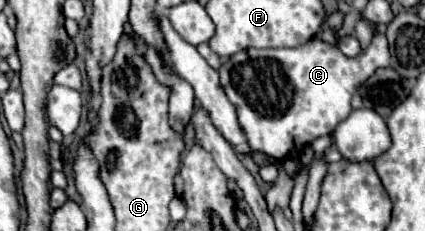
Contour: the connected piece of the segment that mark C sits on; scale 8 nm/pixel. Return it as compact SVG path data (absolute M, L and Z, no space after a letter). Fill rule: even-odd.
M376 33L370 47L360 53L356 59L348 59L342 55L338 47L324 43L314 37L308 43L294 49L246 49L232 55L220 67L220 85L228 97L228 101L238 111L240 127L246 131L248 143L252 151L262 151L274 159L292 157L296 159L306 145L322 135L332 135L336 125L344 121L352 107L350 99L354 91L380 67L390 65L390 49L386 41L386 33Z

